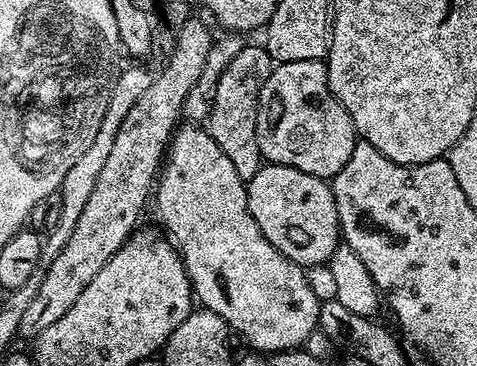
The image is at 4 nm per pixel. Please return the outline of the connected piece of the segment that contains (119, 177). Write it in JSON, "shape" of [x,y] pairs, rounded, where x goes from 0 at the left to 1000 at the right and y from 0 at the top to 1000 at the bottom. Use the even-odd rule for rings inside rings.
{"shape":[[[388,49],[367,77],[369,120],[344,186],[325,197],[314,243],[289,265],[289,279],[273,295],[273,309],[264,309],[256,342],[247,342],[239,399],[214,451],[214,473],[205,473],[205,495],[197,495],[197,519],[172,568],[164,615],[155,615],[155,637],[147,637],[147,653],[130,669],[130,691],[113,702],[105,727],[90,732],[88,779],[80,779],[80,801],[71,801],[55,855],[46,855],[44,918],[80,918],[88,899],[113,888],[113,877],[122,877],[122,866],[130,866],[130,855],[145,850],[147,833],[164,822],[172,790],[197,768],[205,735],[214,735],[214,724],[222,724],[222,713],[256,680],[268,645],[287,628],[296,607],[294,574],[321,530],[348,404],[363,358],[379,333],[390,254],[398,254],[415,210],[423,210],[423,189],[449,109],[447,77],[436,77],[419,52],[403,49]]]}

